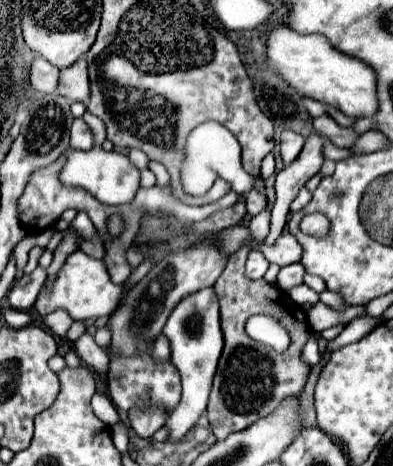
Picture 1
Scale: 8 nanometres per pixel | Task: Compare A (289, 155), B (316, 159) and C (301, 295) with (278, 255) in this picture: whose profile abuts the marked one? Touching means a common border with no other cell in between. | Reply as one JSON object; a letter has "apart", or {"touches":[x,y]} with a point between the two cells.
{"A":"apart","B":{"touches":[274,242]},"C":"apart"}

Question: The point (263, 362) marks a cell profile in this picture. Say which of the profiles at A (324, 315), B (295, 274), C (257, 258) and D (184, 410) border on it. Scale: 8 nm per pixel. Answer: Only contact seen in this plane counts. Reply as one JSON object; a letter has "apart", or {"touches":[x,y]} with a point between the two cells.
{"A":{"touches":[308,322]},"B":{"touches":[281,289]},"C":{"touches":[244,269]},"D":{"touches":[222,348]}}

